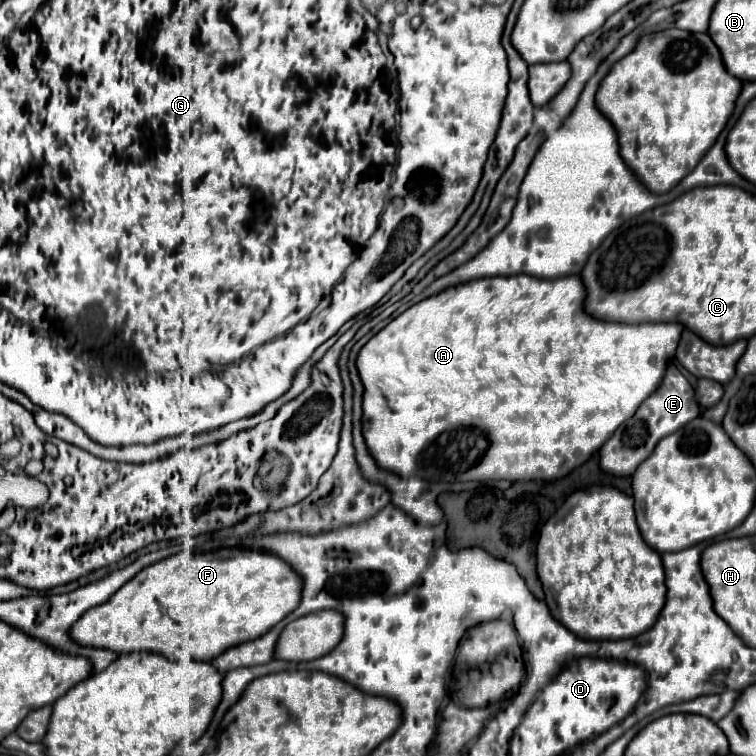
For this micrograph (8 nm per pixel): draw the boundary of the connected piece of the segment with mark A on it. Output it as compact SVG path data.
M511 275L511 277L485 277L473 279L463 285L447 287L435 297L427 297L417 305L409 307L397 319L393 319L385 329L381 329L359 353L357 367L361 381L365 385L363 393L363 437L375 457L375 461L401 477L421 477L427 481L485 481L485 479L509 479L509 481L529 481L543 479L555 481L565 477L575 467L583 465L603 443L613 435L613 431L637 411L637 407L659 387L667 363L675 357L679 337L683 333L681 323L613 323L603 319L593 319L585 313L585 287L581 287L579 275L567 275L559 279L537 279L531 275Z

